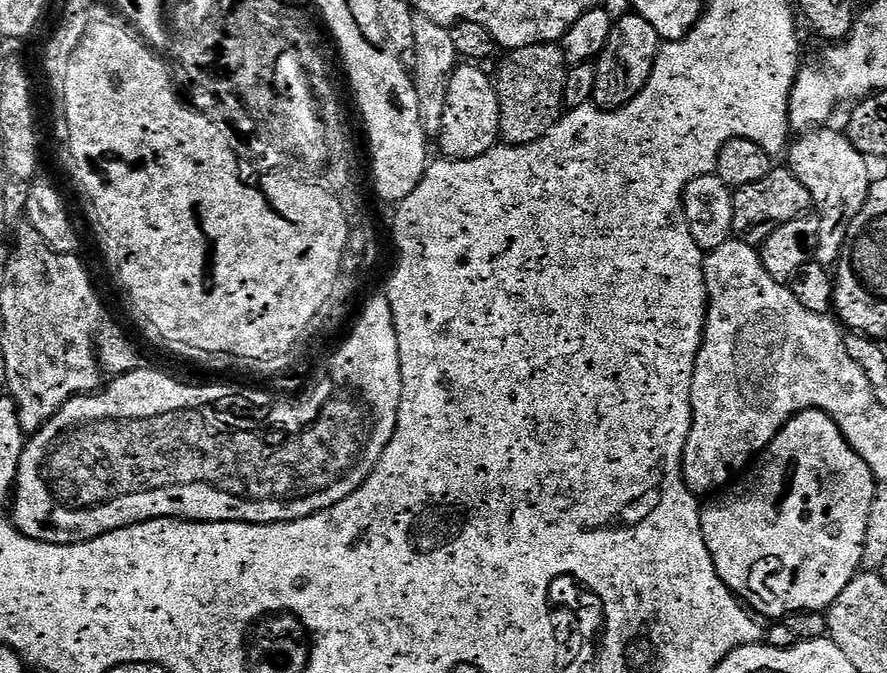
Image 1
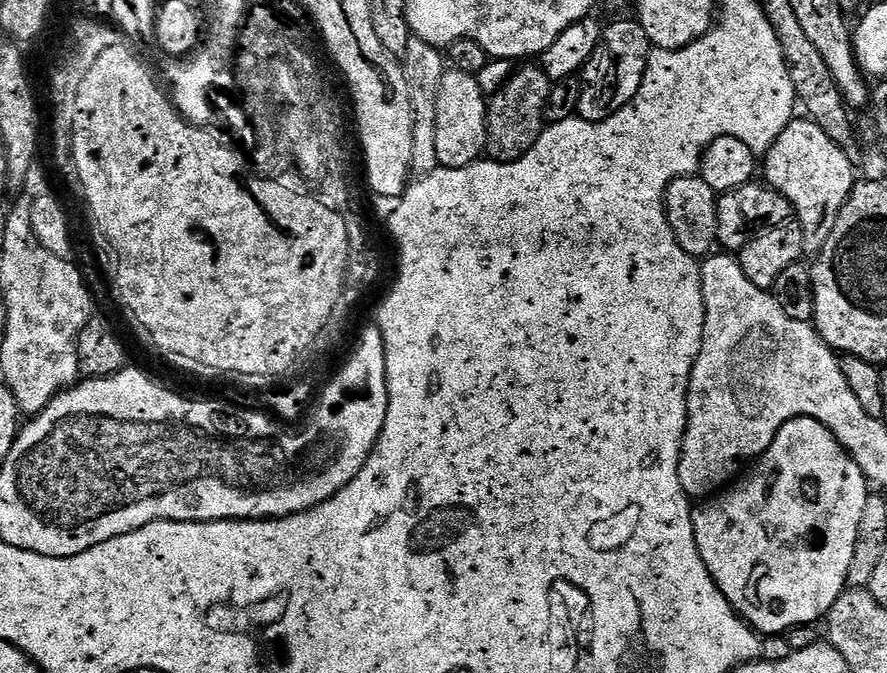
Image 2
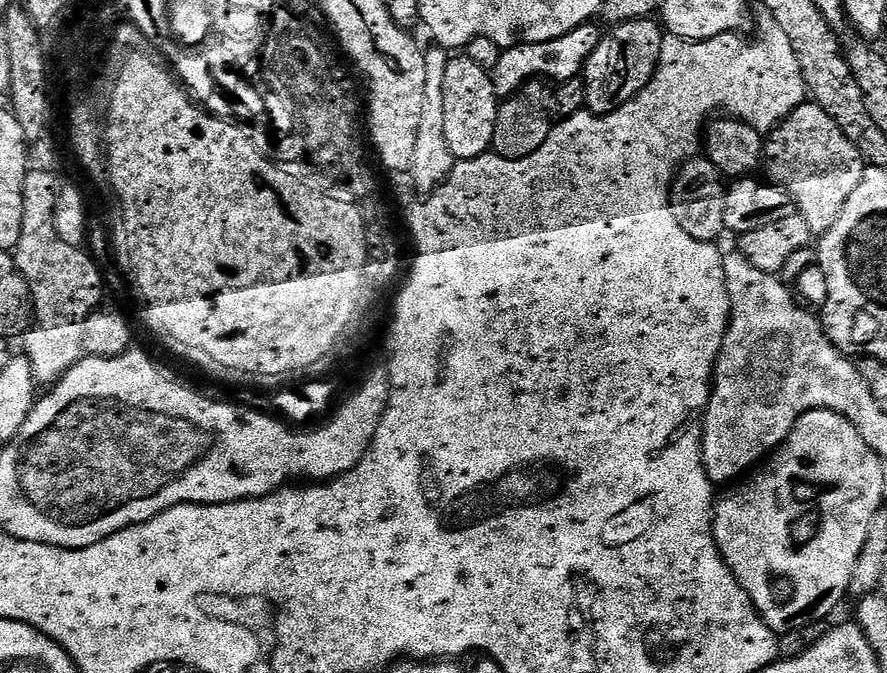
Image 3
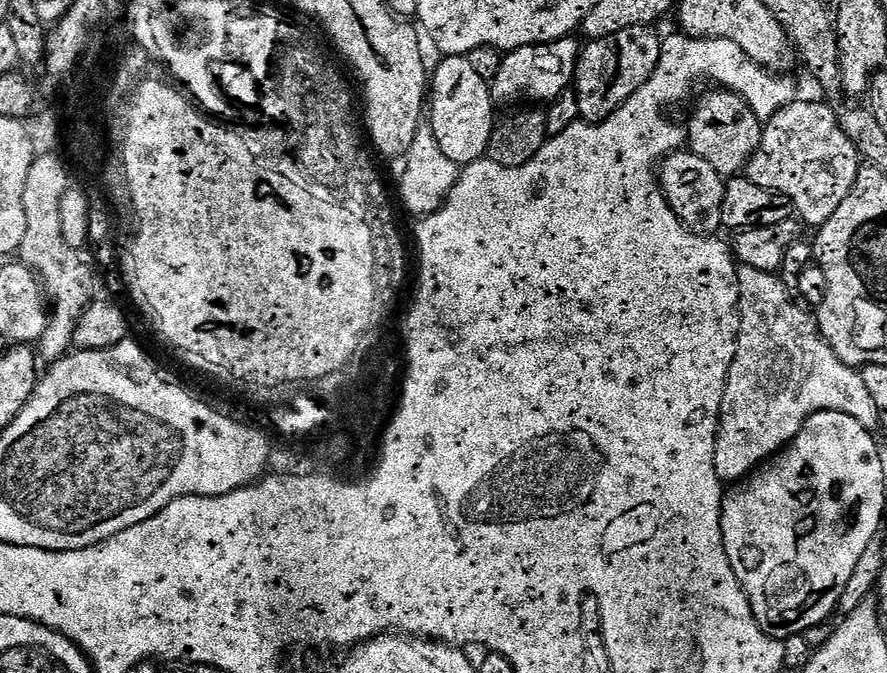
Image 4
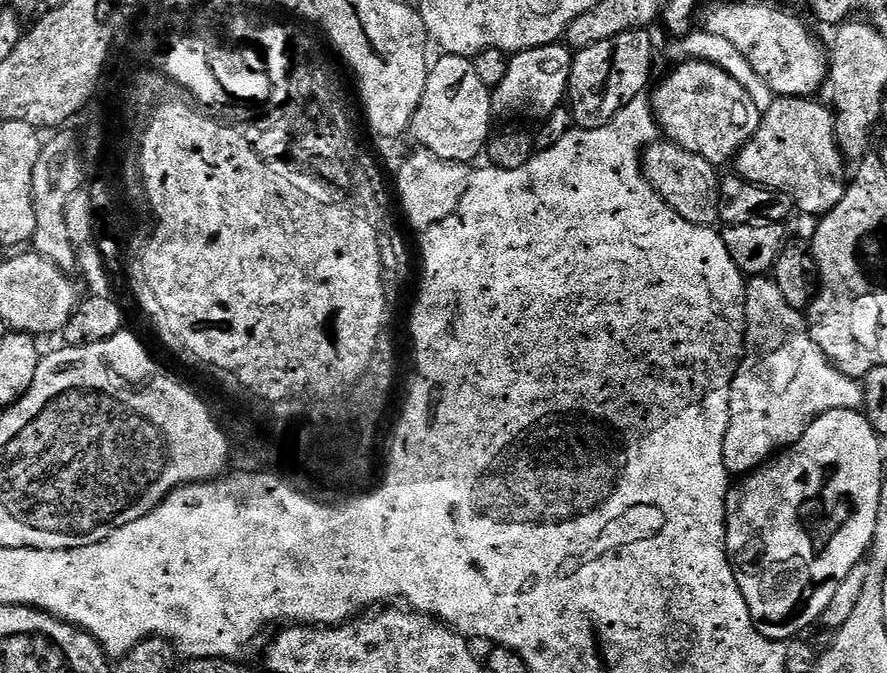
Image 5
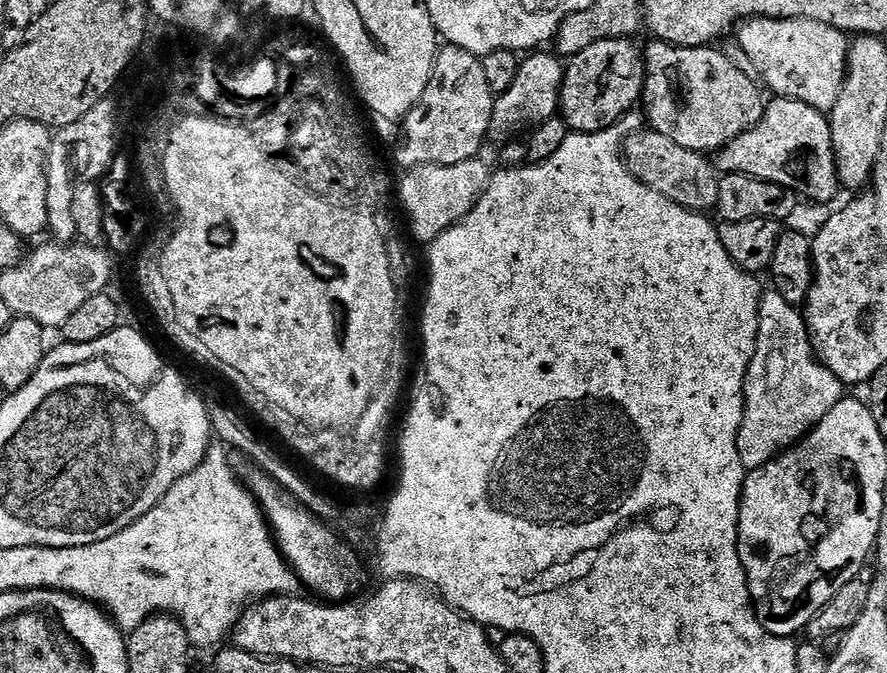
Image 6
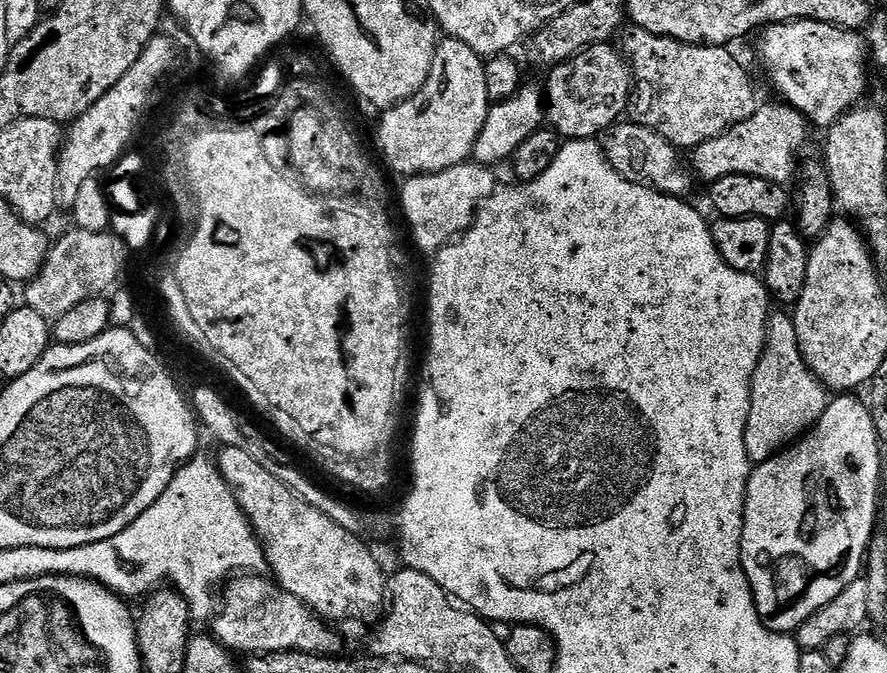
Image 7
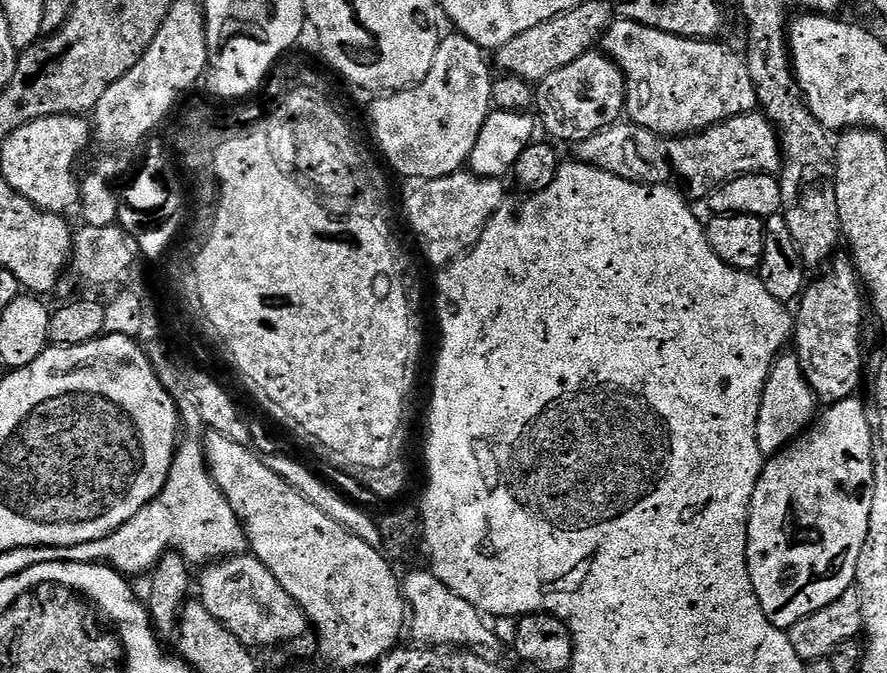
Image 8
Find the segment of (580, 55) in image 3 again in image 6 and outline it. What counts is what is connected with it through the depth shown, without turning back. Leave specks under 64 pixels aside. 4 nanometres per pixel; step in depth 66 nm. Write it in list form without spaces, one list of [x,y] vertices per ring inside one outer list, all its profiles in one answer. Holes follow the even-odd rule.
[[[536,50],[525,55],[524,60],[516,68],[516,77],[512,85],[504,93],[495,97],[492,105],[491,139],[499,142],[508,142],[519,132],[527,133],[537,128],[540,124],[553,119],[557,115],[560,106],[560,91],[564,81],[565,61],[559,55],[548,50]],[[552,55],[552,56],[551,56]]]

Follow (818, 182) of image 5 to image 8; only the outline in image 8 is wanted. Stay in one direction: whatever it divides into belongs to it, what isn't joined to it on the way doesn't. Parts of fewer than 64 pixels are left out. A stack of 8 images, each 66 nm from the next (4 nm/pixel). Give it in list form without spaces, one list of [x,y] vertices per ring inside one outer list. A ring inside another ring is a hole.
[[[753,110],[700,132],[691,132],[689,136],[675,137],[670,144],[670,161],[675,179],[685,184],[683,187],[687,195],[706,198],[715,188],[736,176],[759,172],[779,173],[782,147],[776,126],[762,111]]]

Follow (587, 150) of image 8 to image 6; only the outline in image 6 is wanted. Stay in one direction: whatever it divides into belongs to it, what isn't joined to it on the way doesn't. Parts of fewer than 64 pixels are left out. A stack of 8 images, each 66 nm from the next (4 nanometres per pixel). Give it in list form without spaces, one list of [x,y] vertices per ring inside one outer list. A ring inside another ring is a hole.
[[[641,130],[625,139],[622,155],[625,166],[634,178],[638,178],[638,182],[670,198],[670,202],[678,202],[678,206],[701,214],[711,213],[715,209],[720,176],[705,153],[686,150],[686,146],[678,146],[678,142],[666,138],[666,134]]]

